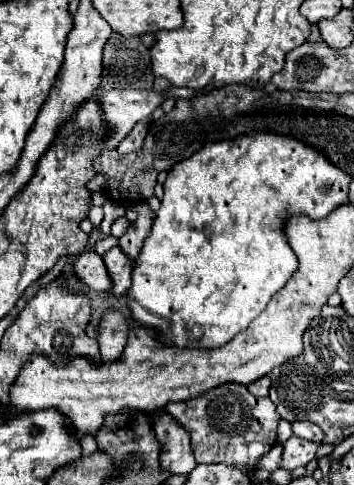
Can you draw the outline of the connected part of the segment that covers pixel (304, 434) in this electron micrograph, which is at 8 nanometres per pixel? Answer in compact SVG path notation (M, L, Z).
M295 420L291 426L293 426L295 436L321 444L321 440L323 440L323 430L321 430L319 426L315 426L313 422L309 422L309 420Z

